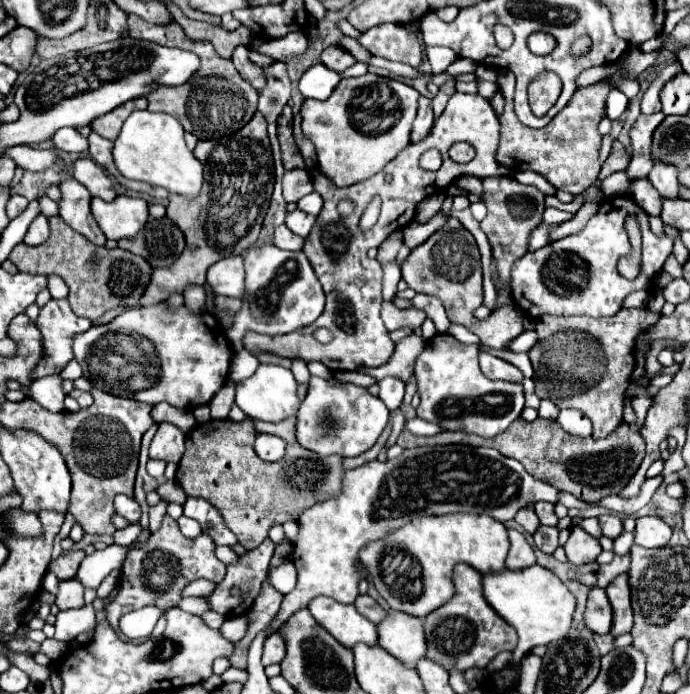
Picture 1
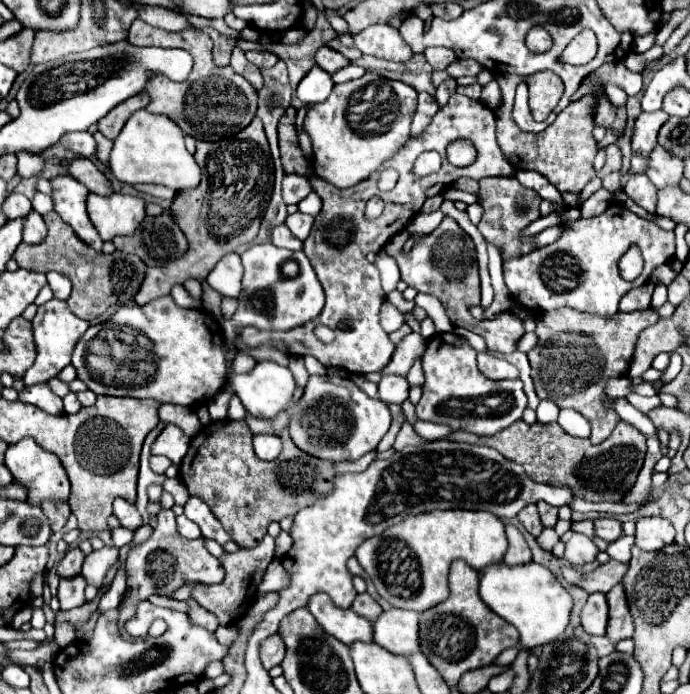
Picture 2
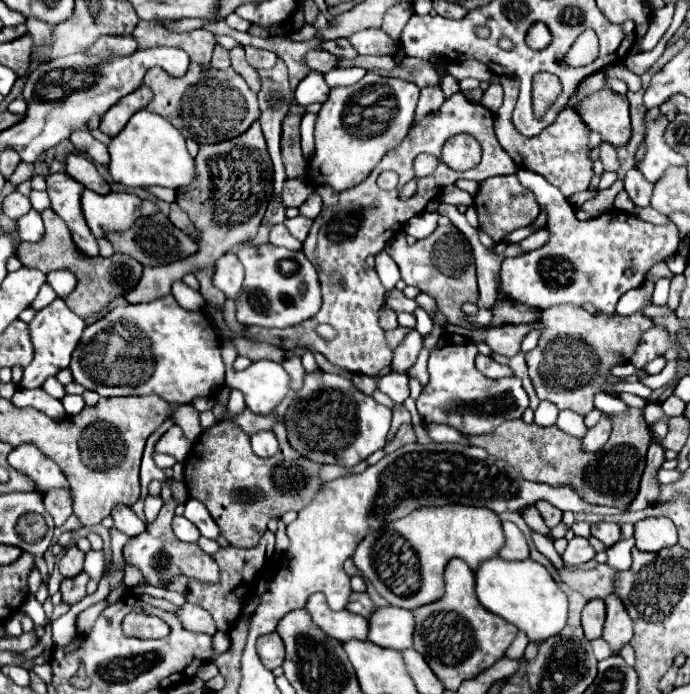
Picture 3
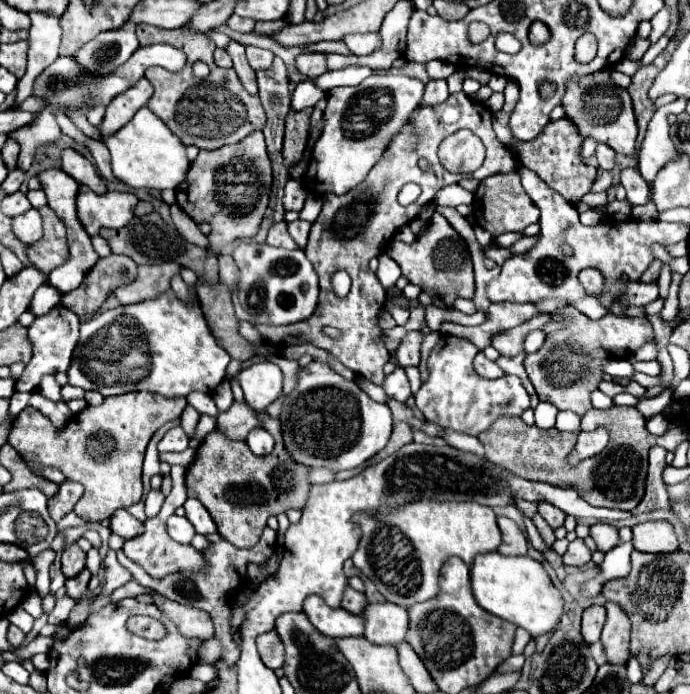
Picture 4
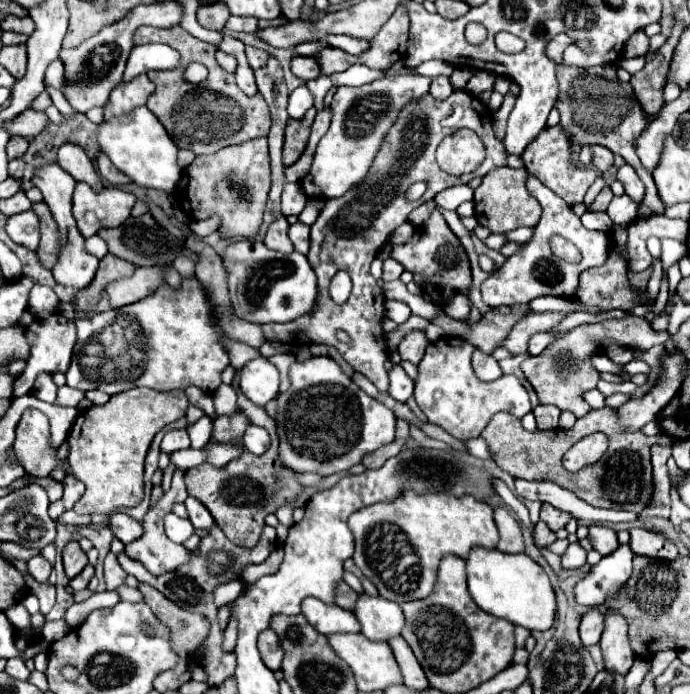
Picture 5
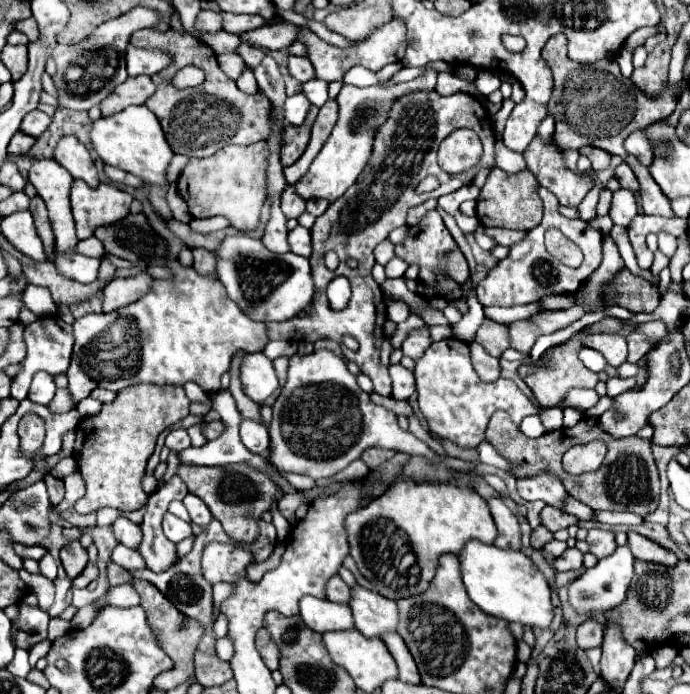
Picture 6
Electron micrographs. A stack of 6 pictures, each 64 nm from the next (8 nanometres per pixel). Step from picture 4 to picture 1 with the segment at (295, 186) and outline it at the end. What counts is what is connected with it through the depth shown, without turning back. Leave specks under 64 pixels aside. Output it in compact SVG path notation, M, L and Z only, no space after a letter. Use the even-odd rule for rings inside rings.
M306 170L286 172L282 178L282 186L284 186L284 200L286 202L298 202L302 196L306 196L314 190L310 174Z

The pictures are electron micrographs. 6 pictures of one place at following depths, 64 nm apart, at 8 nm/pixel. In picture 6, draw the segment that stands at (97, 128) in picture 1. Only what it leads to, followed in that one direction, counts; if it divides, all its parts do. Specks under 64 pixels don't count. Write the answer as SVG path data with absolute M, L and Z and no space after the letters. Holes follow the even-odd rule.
M136 76L136 78L128 78L124 84L116 86L112 90L112 94L108 94L104 98L104 102L100 104L102 108L102 116L112 116L132 104L144 104L148 96L152 96L156 90L154 82L150 80L150 76Z

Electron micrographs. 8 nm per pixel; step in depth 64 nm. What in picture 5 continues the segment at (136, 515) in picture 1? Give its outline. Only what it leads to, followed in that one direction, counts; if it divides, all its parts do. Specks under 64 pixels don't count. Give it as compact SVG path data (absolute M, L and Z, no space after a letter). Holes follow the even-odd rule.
M114 514L110 518L110 530L124 544L130 544L142 536L142 524L126 514Z

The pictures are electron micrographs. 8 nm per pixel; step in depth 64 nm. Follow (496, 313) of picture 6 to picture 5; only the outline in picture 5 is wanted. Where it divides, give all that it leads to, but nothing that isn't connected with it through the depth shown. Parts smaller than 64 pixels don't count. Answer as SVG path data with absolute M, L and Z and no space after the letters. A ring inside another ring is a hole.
M544 296L544 298L536 298L532 304L528 304L528 308L532 312L548 312L548 310L568 310L566 298L554 298L554 296Z

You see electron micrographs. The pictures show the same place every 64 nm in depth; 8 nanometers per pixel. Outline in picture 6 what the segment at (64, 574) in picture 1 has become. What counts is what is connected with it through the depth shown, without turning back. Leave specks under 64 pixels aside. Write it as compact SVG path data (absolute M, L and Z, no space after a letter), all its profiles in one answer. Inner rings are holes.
M78 540L74 542L68 542L62 550L60 550L60 560L62 560L62 566L68 574L68 578L76 578L88 564L88 554L86 554L86 548L82 548L82 544Z

